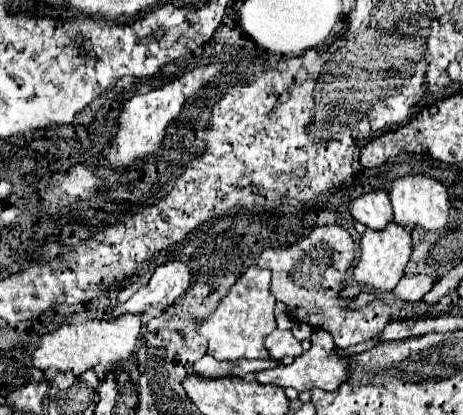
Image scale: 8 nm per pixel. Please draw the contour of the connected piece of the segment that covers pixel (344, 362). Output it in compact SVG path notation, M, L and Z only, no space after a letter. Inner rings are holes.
M314 331L310 341L312 341L312 347L302 353L300 357L294 359L294 363L290 365L280 365L276 369L268 369L268 371L258 371L254 373L254 379L260 381L260 383L272 383L272 385L280 385L280 387L292 387L296 389L298 393L302 391L308 391L308 389L324 389L324 391L334 391L338 389L340 383L344 383L344 377L348 373L348 359L346 357L340 357L334 353L334 343L332 343L332 337L328 337L330 333L326 331Z

